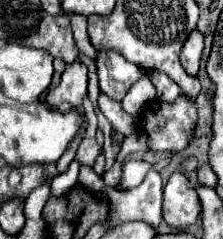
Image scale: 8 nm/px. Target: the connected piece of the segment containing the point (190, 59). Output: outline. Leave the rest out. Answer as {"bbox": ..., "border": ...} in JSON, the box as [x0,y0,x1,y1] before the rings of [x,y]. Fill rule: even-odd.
{"bbox":[180,30,204,76],"border":[[[192,30],[190,36],[186,38],[182,50],[180,50],[180,62],[184,66],[184,70],[192,76],[196,76],[198,72],[198,64],[200,64],[200,56],[202,56],[202,48],[204,48],[204,40],[202,34],[198,30]]]}

